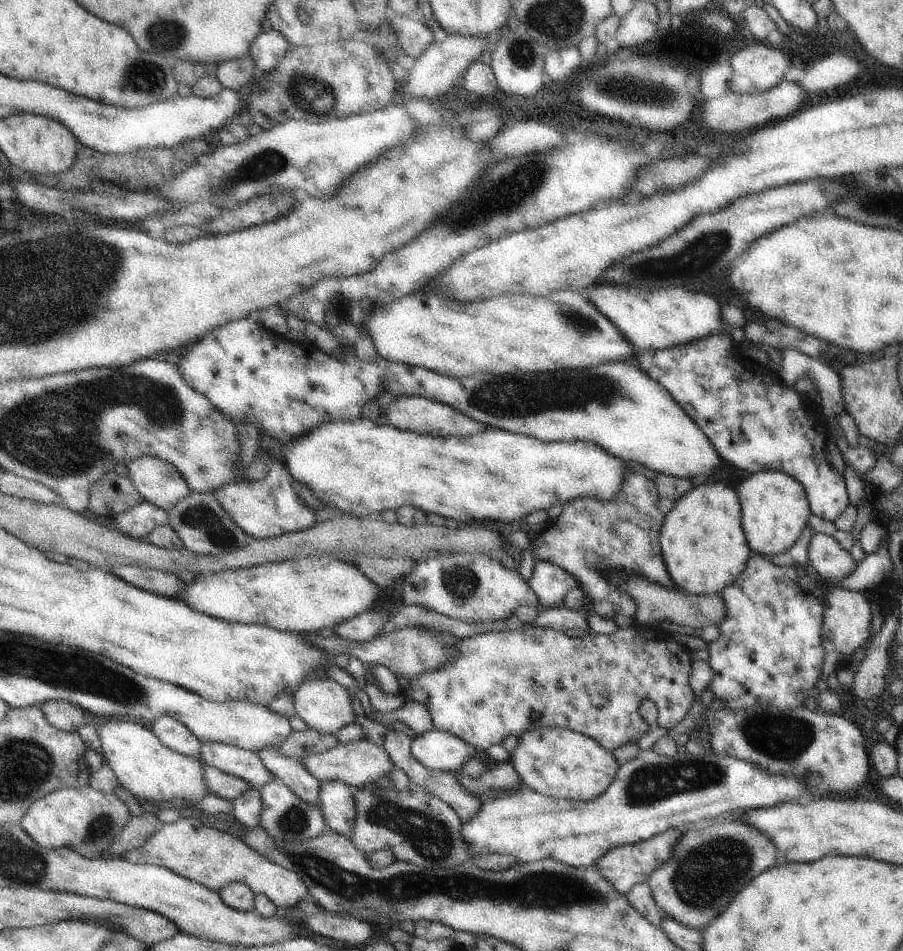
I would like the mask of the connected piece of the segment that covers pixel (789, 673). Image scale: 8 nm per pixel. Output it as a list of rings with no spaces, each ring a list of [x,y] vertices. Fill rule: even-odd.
[[[752,554],[744,572],[722,592],[726,618],[719,626],[720,638],[707,646],[711,653],[708,664],[714,676],[704,691],[706,700],[722,700],[728,712],[744,711],[757,705],[774,706],[780,710],[802,707],[806,698],[814,693],[813,686],[820,679],[824,664],[820,628],[824,622],[828,591],[828,582],[812,568],[812,564],[777,566],[766,556]]]

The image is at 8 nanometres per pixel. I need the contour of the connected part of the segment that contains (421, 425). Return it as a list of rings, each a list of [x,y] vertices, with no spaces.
[[[404,397],[392,401],[389,406],[385,409],[377,403],[368,402],[362,408],[362,416],[366,418],[372,418],[372,422],[376,422],[381,415],[386,416],[386,424],[396,428],[396,430],[404,430],[404,432],[416,432],[416,434],[422,434],[422,436],[456,436],[462,437],[466,435],[478,434],[480,431],[484,431],[486,426],[482,422],[476,422],[472,418],[468,418],[466,414],[460,414],[459,410],[454,410],[452,406],[448,404],[440,404],[440,402],[432,402],[425,398]]]

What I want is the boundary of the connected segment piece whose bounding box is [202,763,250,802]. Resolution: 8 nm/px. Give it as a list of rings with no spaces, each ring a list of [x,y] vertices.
[[[205,763],[202,766],[204,766],[204,780],[206,780],[206,786],[208,786],[208,794],[212,794],[214,797],[232,802],[250,788],[246,780],[240,780],[236,776]]]

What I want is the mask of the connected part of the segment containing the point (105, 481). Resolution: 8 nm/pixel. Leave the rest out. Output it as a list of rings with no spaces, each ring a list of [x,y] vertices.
[[[116,472],[106,473],[94,486],[89,496],[88,509],[101,517],[114,518],[144,500],[132,480]]]

